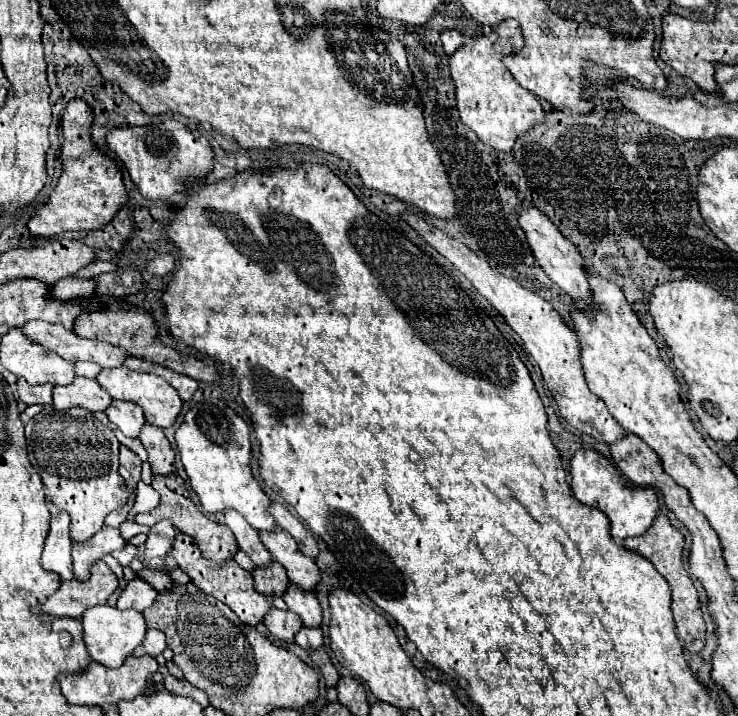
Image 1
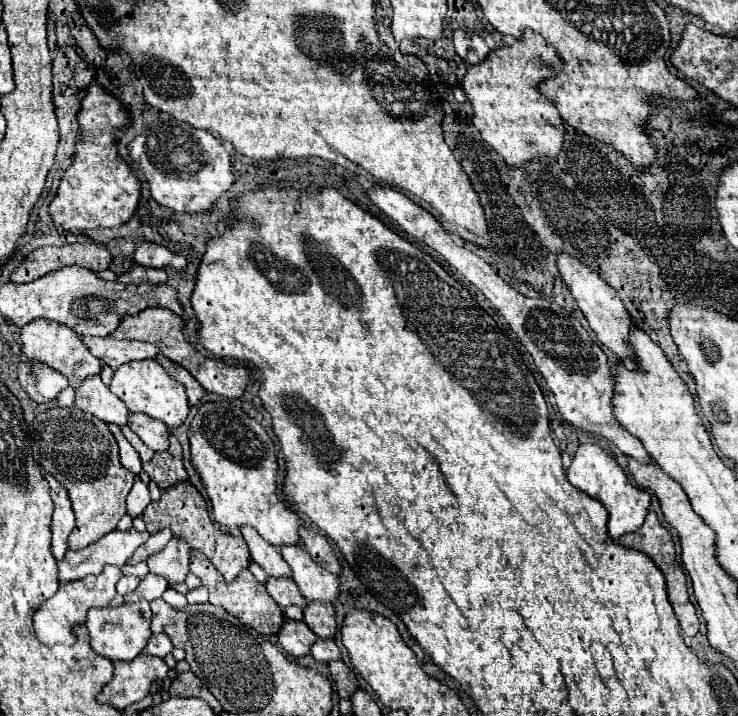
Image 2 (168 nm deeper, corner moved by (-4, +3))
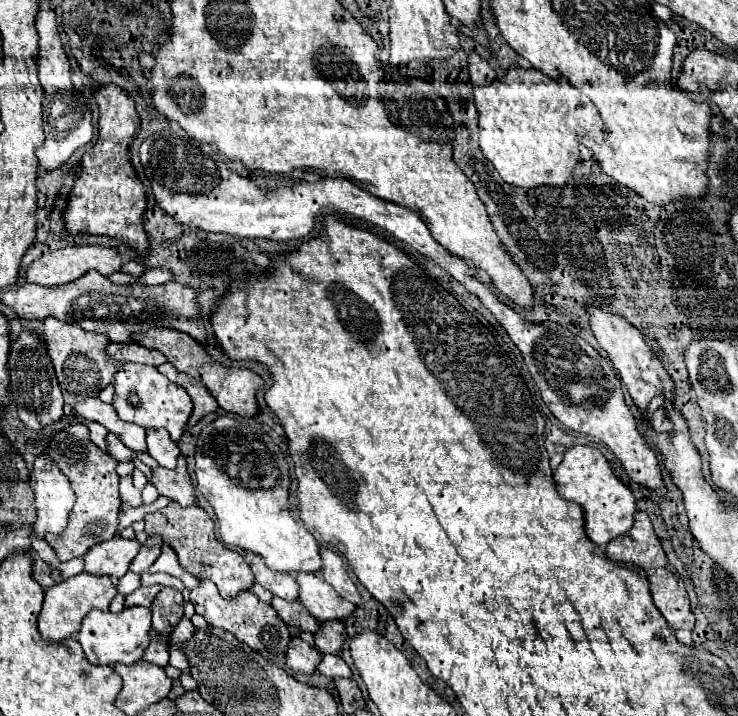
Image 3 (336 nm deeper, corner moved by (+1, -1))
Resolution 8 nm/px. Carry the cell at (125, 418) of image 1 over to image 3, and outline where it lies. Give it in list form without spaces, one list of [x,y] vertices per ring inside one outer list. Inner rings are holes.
[[[148,428],[146,444],[148,444],[148,452],[160,466],[164,466],[164,468],[176,466],[176,458],[180,454],[180,450],[178,450],[176,442],[172,442],[172,438],[168,436],[168,432],[164,428]]]

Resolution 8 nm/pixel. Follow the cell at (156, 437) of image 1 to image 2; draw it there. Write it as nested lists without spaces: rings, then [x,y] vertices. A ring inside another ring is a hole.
[[[171,436],[169,442],[171,442],[169,450],[155,452],[155,456],[143,464],[143,470],[161,490],[167,490],[173,484],[179,484],[181,480],[189,480],[185,466],[183,466],[183,454],[181,454],[179,440]]]

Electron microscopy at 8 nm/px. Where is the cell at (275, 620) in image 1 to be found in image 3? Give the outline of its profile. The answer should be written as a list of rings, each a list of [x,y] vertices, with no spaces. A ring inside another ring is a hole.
[[[292,636],[288,640],[288,650],[286,650],[286,664],[294,672],[304,672],[312,674],[316,670],[316,664],[320,662],[320,654],[314,646],[306,644],[302,638]]]

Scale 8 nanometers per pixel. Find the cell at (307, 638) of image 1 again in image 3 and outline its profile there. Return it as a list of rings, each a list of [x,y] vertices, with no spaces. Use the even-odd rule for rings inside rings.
[[[324,654],[322,656],[322,660],[318,664],[318,672],[328,676],[328,678],[338,678],[338,676],[350,678],[352,676],[348,664],[340,656],[334,656],[334,654]]]

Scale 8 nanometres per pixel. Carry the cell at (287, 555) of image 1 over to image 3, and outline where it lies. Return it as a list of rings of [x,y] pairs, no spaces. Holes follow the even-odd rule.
[[[298,572],[296,582],[300,586],[300,602],[318,622],[342,620],[350,616],[352,610],[356,608],[352,602],[338,596],[328,582],[320,580],[318,574]]]

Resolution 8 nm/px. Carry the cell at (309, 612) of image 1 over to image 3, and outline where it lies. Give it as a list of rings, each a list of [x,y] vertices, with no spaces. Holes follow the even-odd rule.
[[[326,620],[314,634],[314,644],[322,654],[340,654],[346,630],[342,620]]]

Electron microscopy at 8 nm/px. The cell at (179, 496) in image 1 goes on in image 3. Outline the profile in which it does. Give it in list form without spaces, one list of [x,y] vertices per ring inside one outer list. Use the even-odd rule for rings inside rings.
[[[170,502],[166,508],[154,512],[154,514],[146,514],[144,518],[146,522],[146,534],[160,534],[164,544],[168,544],[180,564],[184,566],[184,570],[188,570],[190,574],[194,574],[196,578],[208,578],[212,580],[220,594],[224,598],[232,598],[242,590],[250,590],[254,584],[254,576],[250,566],[246,564],[246,560],[242,558],[240,552],[224,546],[216,534],[214,534],[214,522],[210,520],[210,516],[200,508],[200,506],[180,506],[176,502]]]

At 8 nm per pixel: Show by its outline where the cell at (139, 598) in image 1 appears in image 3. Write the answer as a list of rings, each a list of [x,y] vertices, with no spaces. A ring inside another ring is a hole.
[[[152,586],[152,588],[138,588],[134,594],[126,596],[124,606],[150,606],[150,600],[156,596],[156,592],[160,590],[160,586]]]

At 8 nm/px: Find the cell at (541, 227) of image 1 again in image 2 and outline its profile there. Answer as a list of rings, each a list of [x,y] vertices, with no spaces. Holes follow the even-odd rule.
[[[559,254],[559,272],[565,280],[565,284],[569,286],[573,298],[577,300],[581,312],[585,314],[591,330],[595,332],[595,336],[599,338],[599,342],[603,346],[607,346],[621,362],[625,368],[629,370],[637,370],[637,358],[633,356],[633,348],[629,344],[629,332],[633,330],[635,322],[629,316],[629,312],[625,310],[621,298],[617,296],[617,292],[605,282],[601,280],[601,276],[597,276],[595,272],[591,272],[585,264],[581,264],[577,258],[569,256],[569,254]]]

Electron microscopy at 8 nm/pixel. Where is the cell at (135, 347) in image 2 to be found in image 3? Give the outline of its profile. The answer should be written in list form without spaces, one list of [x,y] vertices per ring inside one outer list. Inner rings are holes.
[[[110,342],[106,346],[106,354],[118,364],[126,364],[126,362],[140,362],[140,364],[148,364],[148,366],[160,366],[166,362],[162,352],[156,350],[148,350],[136,342],[122,342],[122,344],[114,344]]]

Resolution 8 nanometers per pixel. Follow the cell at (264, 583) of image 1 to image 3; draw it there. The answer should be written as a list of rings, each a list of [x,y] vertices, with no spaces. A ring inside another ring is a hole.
[[[278,596],[272,598],[272,608],[280,614],[280,618],[300,630],[308,630],[308,632],[316,632],[318,628],[318,620],[312,618],[312,614],[300,604],[300,602],[290,602],[290,600],[282,600]]]

